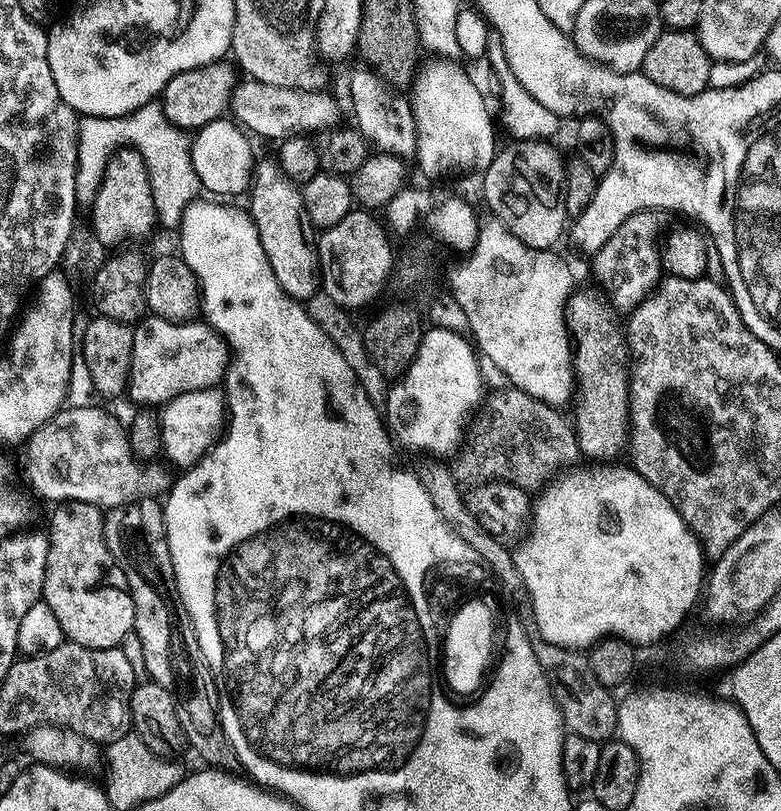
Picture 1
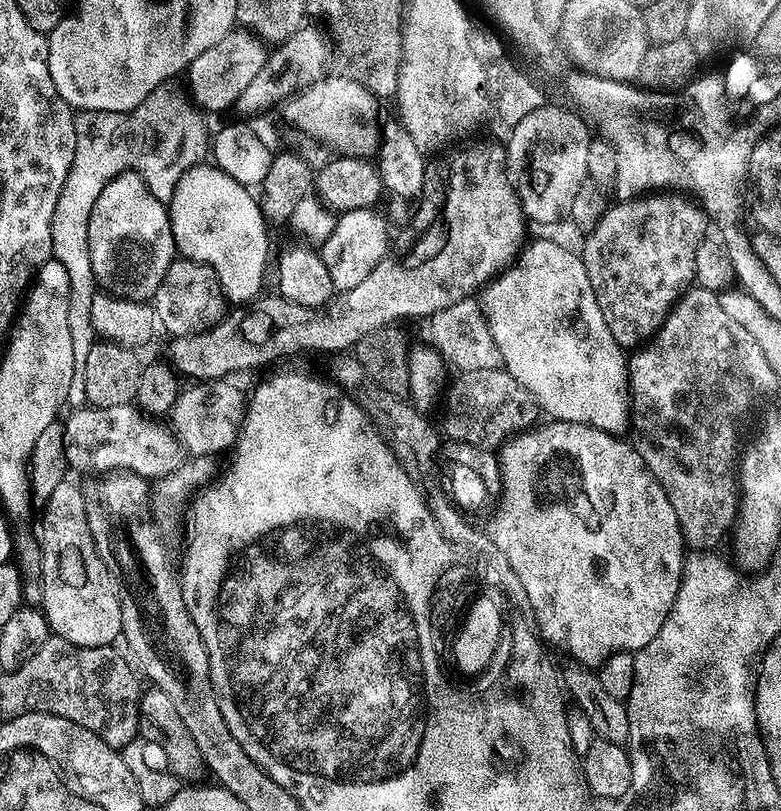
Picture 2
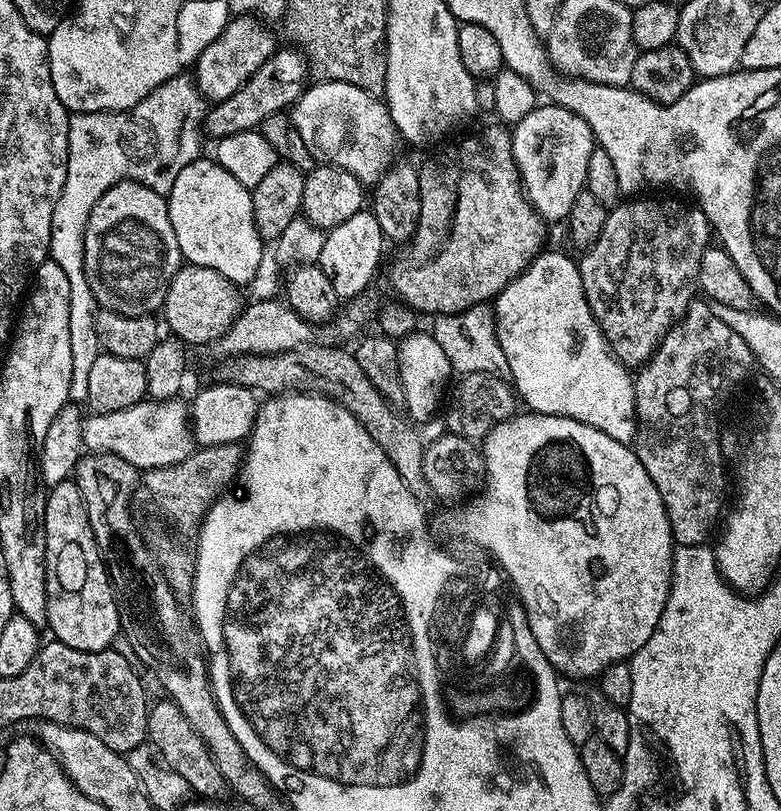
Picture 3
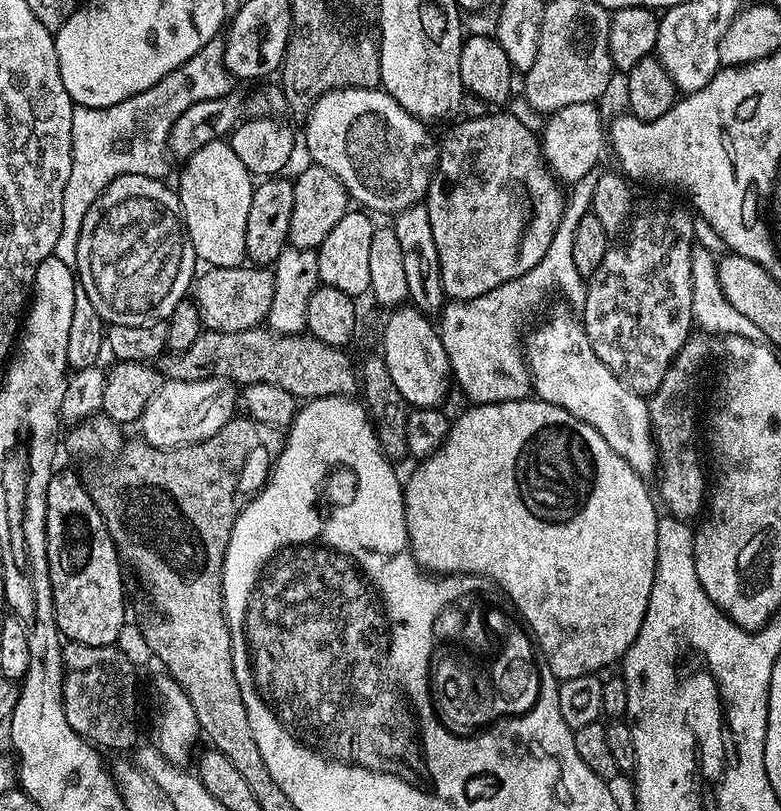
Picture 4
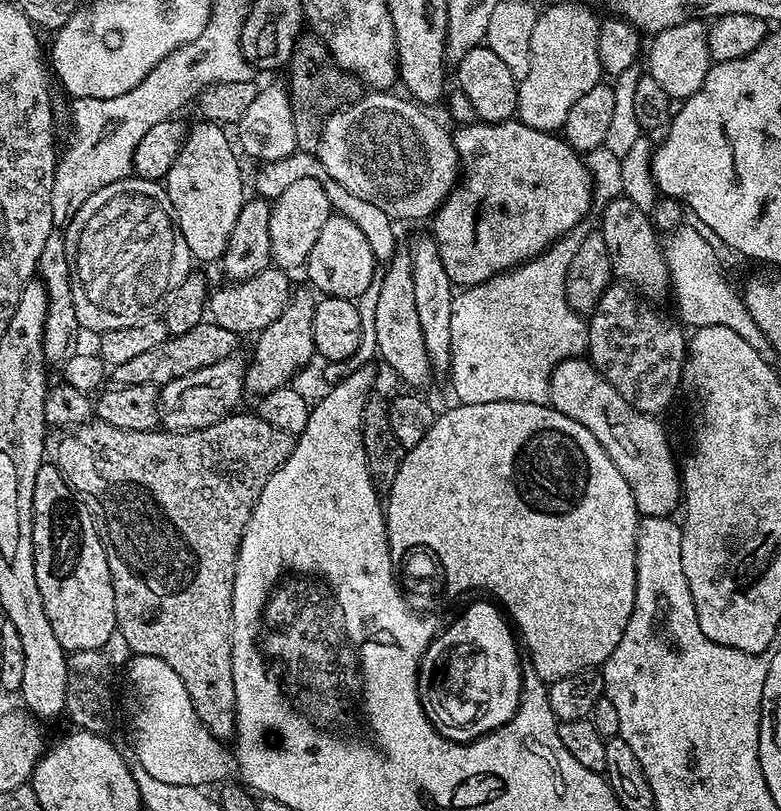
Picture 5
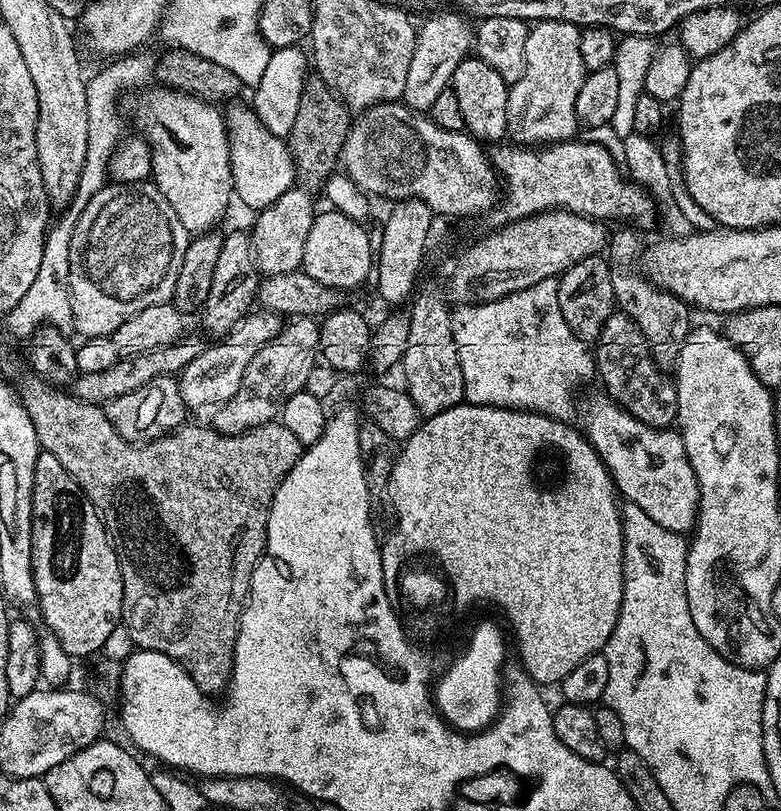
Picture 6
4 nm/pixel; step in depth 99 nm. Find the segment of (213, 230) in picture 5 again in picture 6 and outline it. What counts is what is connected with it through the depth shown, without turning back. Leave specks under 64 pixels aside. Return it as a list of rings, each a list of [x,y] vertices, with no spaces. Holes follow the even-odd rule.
[[[163,90],[153,96],[144,96],[136,104],[136,124],[139,135],[152,147],[152,175],[156,188],[162,190],[166,202],[174,206],[174,214],[182,218],[189,234],[215,229],[224,216],[228,203],[233,203],[230,148],[225,113],[217,105],[177,90]]]

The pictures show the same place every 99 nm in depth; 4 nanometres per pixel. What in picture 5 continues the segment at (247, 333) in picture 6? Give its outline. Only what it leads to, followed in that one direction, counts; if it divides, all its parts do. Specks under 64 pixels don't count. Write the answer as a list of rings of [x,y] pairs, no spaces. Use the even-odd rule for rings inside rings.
[[[233,354],[222,358],[222,362],[214,362],[212,366],[206,366],[202,370],[194,370],[194,374],[186,374],[174,382],[163,385],[158,392],[158,403],[162,413],[162,424],[169,432],[189,432],[195,428],[205,428],[214,422],[231,416],[237,411],[236,403],[240,396],[245,395],[244,391],[244,370],[245,361],[239,360],[239,355]]]

